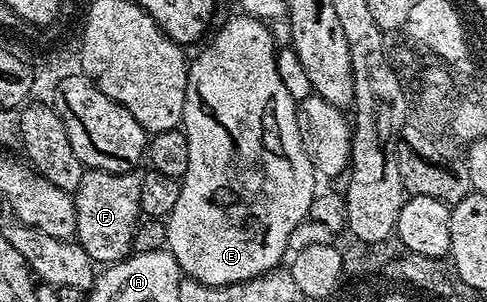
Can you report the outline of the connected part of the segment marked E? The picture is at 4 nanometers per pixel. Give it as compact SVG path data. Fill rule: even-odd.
M246 16L231 18L224 24L223 30L215 34L215 39L200 52L196 58L190 59L187 67L187 91L185 92L185 112L181 129L189 140L189 168L181 180L181 189L177 196L177 208L165 219L167 227L166 249L176 257L182 273L189 278L195 278L206 286L233 286L238 282L248 282L278 267L283 261L283 253L288 253L291 245L291 233L308 217L310 206L317 195L315 181L317 175L311 167L309 156L303 147L301 132L299 131L299 115L297 103L289 96L289 88L279 75L279 59L277 57L277 45L271 35L272 28L266 21Z

